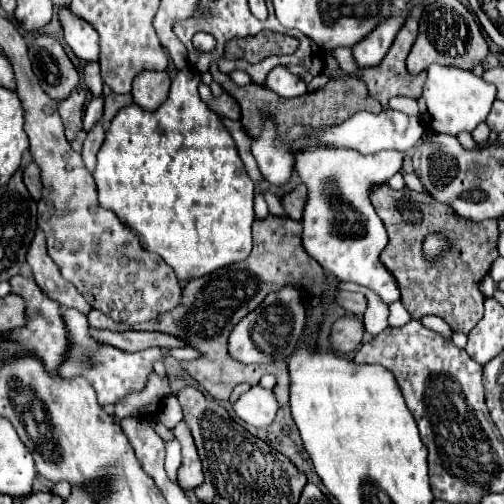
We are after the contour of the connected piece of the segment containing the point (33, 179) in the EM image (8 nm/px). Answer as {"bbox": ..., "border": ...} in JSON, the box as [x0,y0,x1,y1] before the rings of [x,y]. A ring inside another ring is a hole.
{"bbox":[23,161,41,201],"border":[[[33,161],[25,167],[23,181],[25,181],[25,187],[29,189],[31,197],[37,201],[41,197],[41,177],[39,177],[39,167]]]}

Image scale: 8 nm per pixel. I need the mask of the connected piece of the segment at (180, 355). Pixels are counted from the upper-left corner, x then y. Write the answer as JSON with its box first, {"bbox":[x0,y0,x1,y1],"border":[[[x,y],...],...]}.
{"bbox":[169,347,197,361],"border":[[[181,347],[181,349],[171,349],[169,351],[169,355],[173,355],[175,359],[179,359],[179,361],[193,361],[193,359],[197,359],[197,349],[193,349],[193,347]]]}

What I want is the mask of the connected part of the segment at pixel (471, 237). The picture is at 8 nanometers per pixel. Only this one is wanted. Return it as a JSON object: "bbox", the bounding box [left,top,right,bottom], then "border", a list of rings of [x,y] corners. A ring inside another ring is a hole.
{"bbox":[371,185,499,333],"border":[[[379,185],[371,193],[371,203],[385,223],[389,243],[381,253],[381,263],[397,279],[401,289],[401,303],[409,311],[411,319],[425,315],[437,315],[449,323],[457,333],[469,333],[483,317],[483,295],[479,293],[479,281],[489,271],[491,263],[499,257],[497,251],[497,221],[469,221],[459,217],[449,205],[439,201],[423,201],[423,193],[411,189],[389,189]],[[427,229],[457,229],[455,237],[449,237],[455,245],[453,253],[445,261],[429,265],[421,257],[421,239]]]}

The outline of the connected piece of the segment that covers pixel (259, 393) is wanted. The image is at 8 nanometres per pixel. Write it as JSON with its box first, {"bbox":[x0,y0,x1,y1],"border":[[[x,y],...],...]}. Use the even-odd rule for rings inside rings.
{"bbox":[235,385,279,427],"border":[[[261,385],[251,387],[235,403],[235,413],[253,427],[267,427],[275,419],[277,409],[279,405],[273,389],[265,389]]]}

